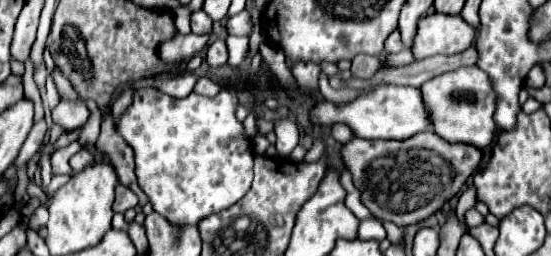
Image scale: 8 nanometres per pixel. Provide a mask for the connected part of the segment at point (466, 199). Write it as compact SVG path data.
M469 186L459 196L459 202L457 202L457 218L459 218L461 224L465 224L465 212L475 206L475 196L473 194L475 194L475 190L473 190L473 186Z

